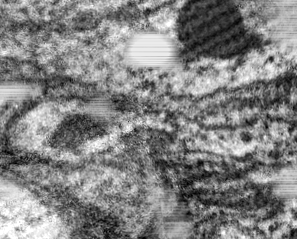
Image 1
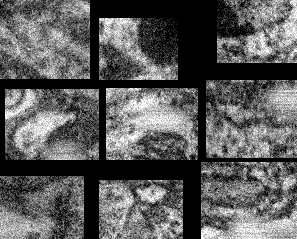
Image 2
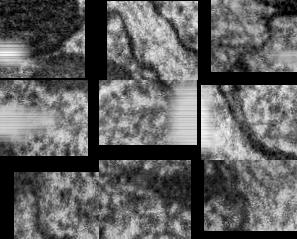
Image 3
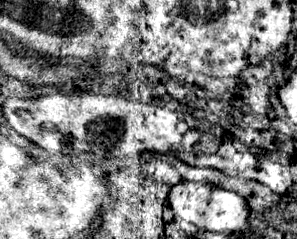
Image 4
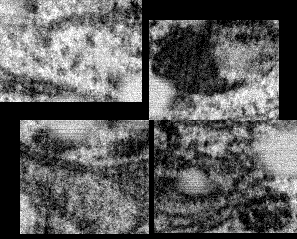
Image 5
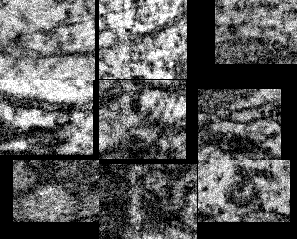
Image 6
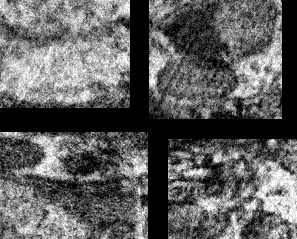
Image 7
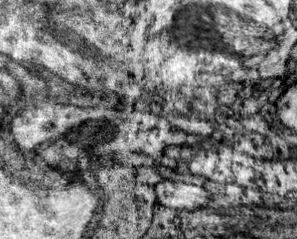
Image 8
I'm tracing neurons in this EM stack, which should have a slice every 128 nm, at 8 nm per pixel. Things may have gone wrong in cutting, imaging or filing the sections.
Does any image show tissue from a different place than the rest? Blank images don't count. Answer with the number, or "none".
3

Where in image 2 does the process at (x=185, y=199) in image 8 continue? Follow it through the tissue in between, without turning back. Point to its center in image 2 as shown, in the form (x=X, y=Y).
(x=154, y=194)

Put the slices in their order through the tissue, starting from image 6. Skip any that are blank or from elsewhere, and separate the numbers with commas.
6, 7, 5, 1, 2, 8, 4

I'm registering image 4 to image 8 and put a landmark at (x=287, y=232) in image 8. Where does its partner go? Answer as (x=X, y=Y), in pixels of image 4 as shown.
(x=280, y=218)

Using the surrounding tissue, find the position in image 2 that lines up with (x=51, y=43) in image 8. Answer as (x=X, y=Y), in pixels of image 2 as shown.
(x=25, y=32)

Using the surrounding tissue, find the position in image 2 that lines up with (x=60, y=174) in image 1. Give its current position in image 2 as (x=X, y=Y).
(x=15, y=192)

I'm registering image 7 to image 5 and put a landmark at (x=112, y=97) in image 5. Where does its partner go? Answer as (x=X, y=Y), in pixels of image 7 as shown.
(x=102, y=100)

